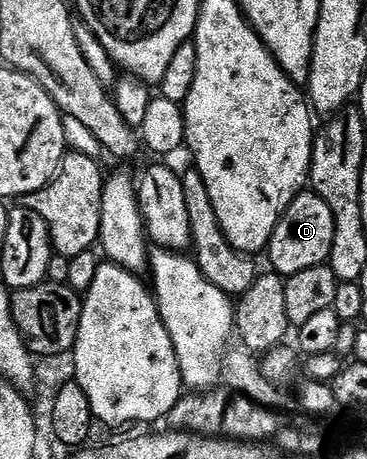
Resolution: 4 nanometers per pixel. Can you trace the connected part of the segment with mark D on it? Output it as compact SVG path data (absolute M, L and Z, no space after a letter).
M304 190L285 208L275 227L269 244L270 266L276 275L288 277L326 264L331 257L334 232L335 218L329 205L325 205L323 198L314 191Z

